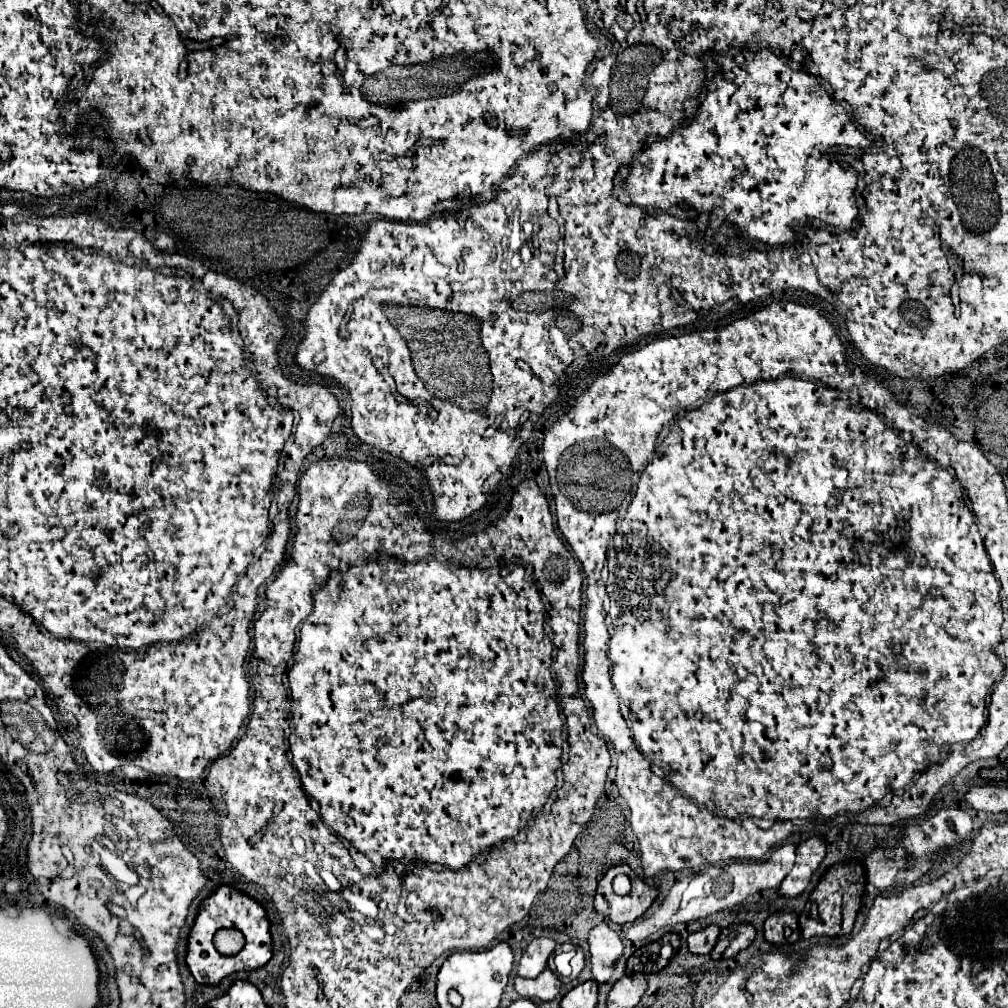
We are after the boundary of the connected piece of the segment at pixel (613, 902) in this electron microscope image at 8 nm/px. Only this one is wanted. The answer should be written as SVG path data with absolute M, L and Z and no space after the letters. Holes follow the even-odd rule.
M620 864L620 866L610 868L604 874L604 878L598 882L594 908L596 912L604 914L612 922L626 924L626 922L634 922L636 918L640 918L656 896L658 896L656 886L650 886L648 882L644 882L628 864ZM616 874L628 874L632 880L632 890L626 896L618 896L612 890L612 880Z

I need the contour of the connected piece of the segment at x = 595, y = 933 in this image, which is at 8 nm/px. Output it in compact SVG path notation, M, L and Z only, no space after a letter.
M598 924L590 930L590 954L592 954L592 974L598 982L606 982L612 976L616 960L624 952L624 944L608 924Z

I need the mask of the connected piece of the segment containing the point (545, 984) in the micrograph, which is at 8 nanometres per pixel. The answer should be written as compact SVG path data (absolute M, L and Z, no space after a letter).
M548 968L544 970L536 980L528 980L528 978L516 978L516 992L524 998L534 998L534 1000L552 1000L560 988L562 988L562 980Z

